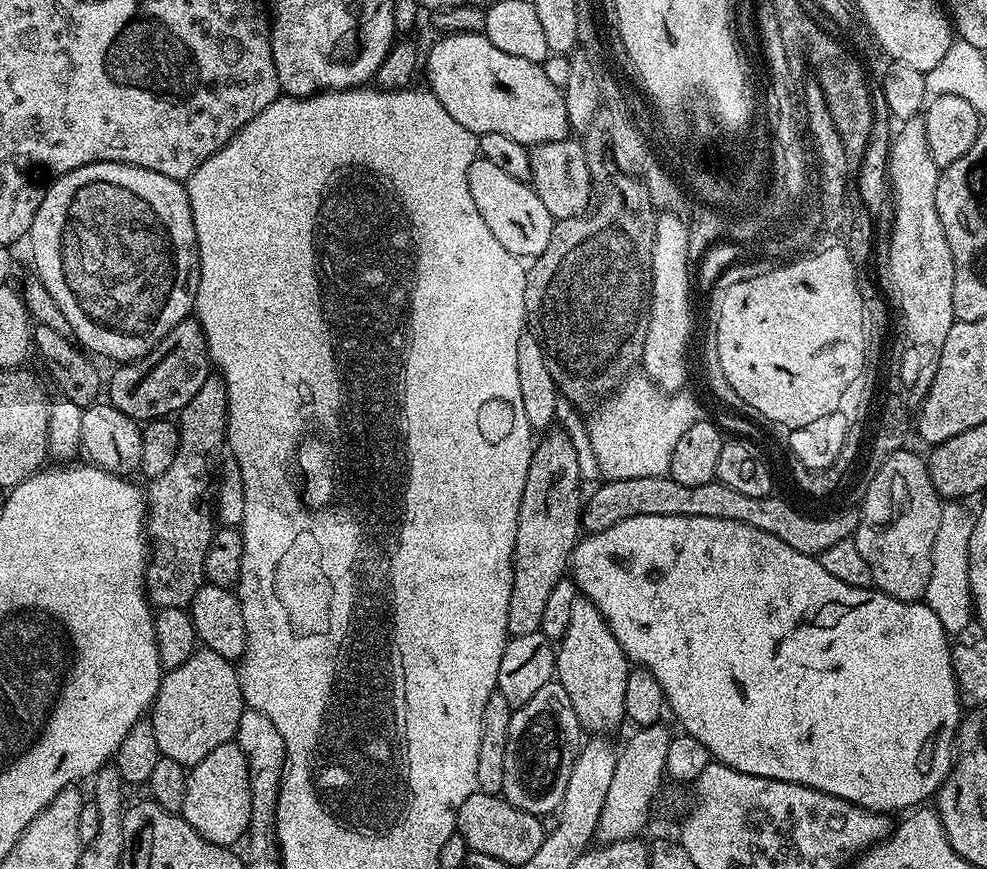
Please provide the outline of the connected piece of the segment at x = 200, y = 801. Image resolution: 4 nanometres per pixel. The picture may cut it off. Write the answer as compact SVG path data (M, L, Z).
M233 742L223 744L202 762L198 762L187 773L186 798L182 815L202 838L206 838L215 844L236 846L248 835L248 823L250 822L250 780L247 774L246 756L242 754L239 746Z

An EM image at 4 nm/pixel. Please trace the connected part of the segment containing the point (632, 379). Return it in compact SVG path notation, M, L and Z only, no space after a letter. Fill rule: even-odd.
M643 374L629 375L617 388L620 389L609 400L602 401L593 410L592 417L588 416L586 420L590 446L593 447L594 456L600 467L599 475L605 481L665 475L670 466L670 458L674 454L674 446L678 446L678 438L682 438L686 430L690 430L690 422L694 417L692 399L684 390L675 394L661 392Z

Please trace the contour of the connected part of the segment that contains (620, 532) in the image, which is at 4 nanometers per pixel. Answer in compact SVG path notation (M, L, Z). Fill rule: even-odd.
M642 514L614 522L609 529L585 535L577 543L570 561L570 576L579 595L598 606L629 661L648 668L650 674L658 678L667 707L684 727L681 729L687 735L698 738L713 761L742 774L810 786L868 808L871 812L885 814L903 813L931 801L952 771L962 705L952 669L950 634L942 622L938 622L938 614L934 614L928 604L899 600L875 586L850 586L842 582L842 578L834 578L834 574L820 565L817 557L797 552L764 530L726 518Z

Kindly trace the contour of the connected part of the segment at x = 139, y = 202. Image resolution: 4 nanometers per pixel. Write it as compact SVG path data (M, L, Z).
M98 162L87 164L78 170L70 170L64 176L59 176L48 188L48 193L42 198L42 206L38 206L38 214L34 214L34 222L30 233L32 240L32 260L36 263L36 272L44 283L50 299L56 303L58 311L64 315L66 323L72 327L71 335L75 343L87 350L93 357L105 356L112 362L127 362L141 360L178 322L189 319L196 306L196 291L200 277L200 251L194 230L194 214L190 210L188 189L174 178L166 178L166 174L158 174L154 170L146 170L129 164L118 162Z

